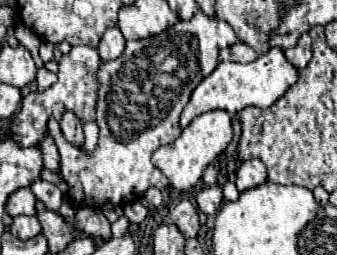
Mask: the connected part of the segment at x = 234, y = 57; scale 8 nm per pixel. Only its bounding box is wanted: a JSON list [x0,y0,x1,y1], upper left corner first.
[218,42,257,64]

